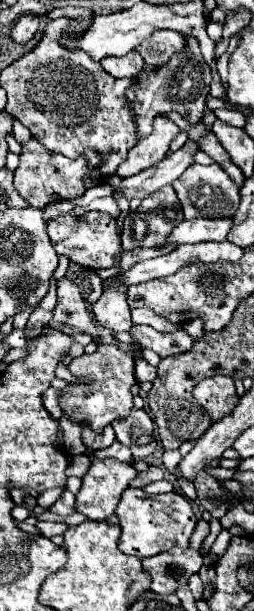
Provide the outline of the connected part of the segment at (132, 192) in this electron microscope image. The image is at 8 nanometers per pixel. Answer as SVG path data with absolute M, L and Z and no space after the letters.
M187 140L183 148L179 148L177 152L173 152L169 158L161 160L159 164L155 164L155 168L147 168L135 176L129 176L123 180L123 194L133 200L139 198L143 200L145 196L149 196L151 192L171 184L177 176L183 174L183 170L193 164L193 152L197 152L197 146Z

